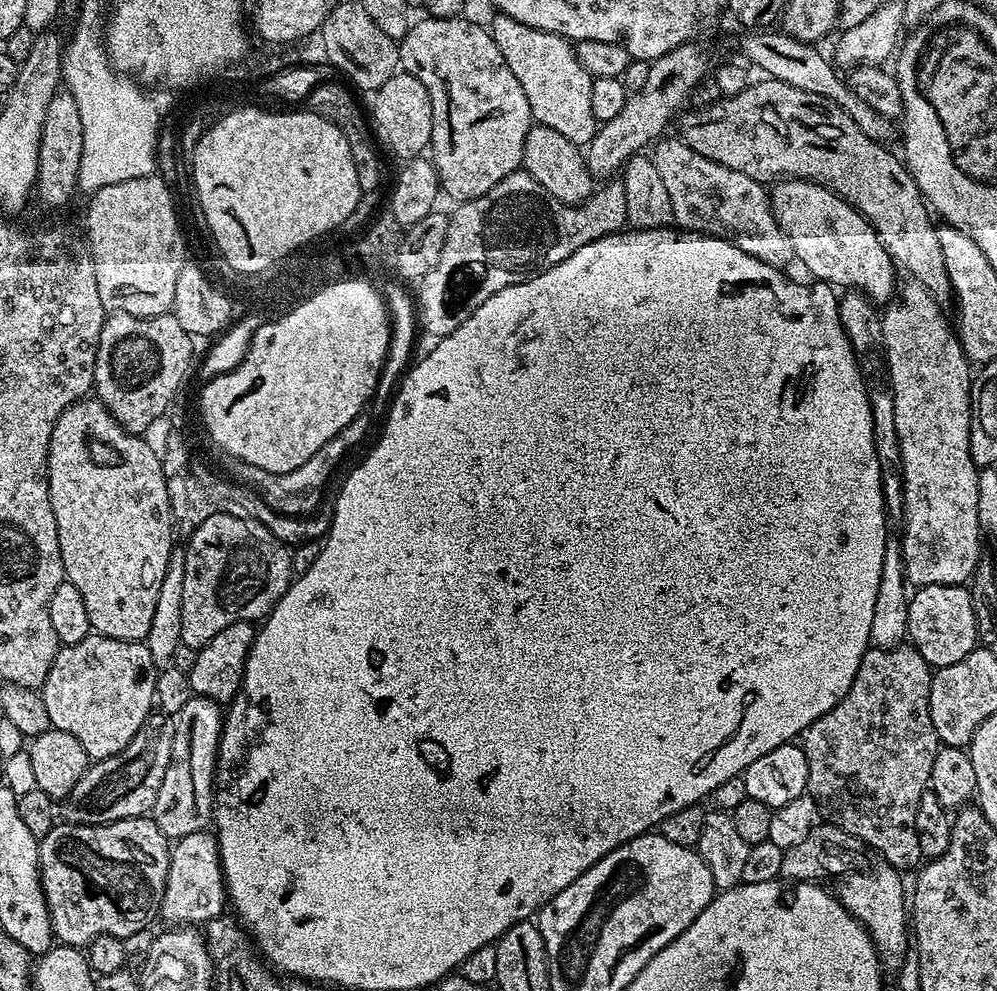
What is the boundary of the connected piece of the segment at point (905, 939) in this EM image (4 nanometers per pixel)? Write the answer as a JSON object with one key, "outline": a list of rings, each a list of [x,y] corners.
{"outline":[[[880,862],[878,866],[869,867],[862,872],[854,872],[839,881],[840,892],[838,899],[840,905],[853,916],[870,934],[885,965],[896,964],[904,956],[904,951],[910,948],[910,904],[906,899],[906,888],[901,873]]]}

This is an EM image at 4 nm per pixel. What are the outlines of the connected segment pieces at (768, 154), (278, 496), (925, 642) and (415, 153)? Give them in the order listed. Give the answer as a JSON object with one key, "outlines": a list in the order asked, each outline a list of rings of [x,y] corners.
{"outlines":[[[[760,78],[757,84],[756,81],[749,83],[748,88],[742,90],[742,94],[734,94],[727,98],[721,98],[718,102],[714,102],[705,108],[693,107],[691,111],[685,111],[679,117],[679,120],[681,120],[678,136],[686,146],[697,151],[698,154],[702,154],[703,157],[713,159],[714,162],[721,163],[722,166],[729,167],[730,170],[738,171],[740,174],[746,174],[754,180],[761,182],[775,182],[781,178],[812,180],[816,184],[826,186],[831,192],[838,193],[846,203],[857,208],[867,218],[870,226],[878,234],[880,241],[884,243],[884,247],[888,249],[888,253],[892,255],[893,264],[899,266],[903,271],[905,268],[909,272],[907,275],[911,279],[921,283],[929,291],[930,297],[934,298],[941,306],[948,306],[953,303],[954,297],[952,295],[952,287],[950,286],[950,278],[946,274],[946,262],[942,258],[942,246],[938,243],[938,224],[929,209],[928,201],[924,199],[924,196],[918,190],[918,186],[908,172],[908,166],[904,163],[903,159],[897,153],[895,156],[894,153],[887,152],[884,149],[887,147],[881,141],[866,138],[866,134],[862,134],[862,130],[858,130],[857,124],[854,123],[854,118],[850,118],[850,114],[846,114],[846,110],[842,110],[842,106],[838,106],[830,98],[822,98],[822,94],[810,94],[810,90],[798,90],[798,86],[790,86],[781,80]]],[[[367,415],[355,416],[347,426],[338,432],[325,446],[308,458],[298,470],[290,470],[286,474],[274,474],[270,470],[258,470],[258,466],[250,466],[243,458],[236,458],[231,461],[231,479],[235,483],[251,490],[266,506],[270,506],[283,516],[303,516],[315,511],[318,504],[318,489],[331,476],[336,466],[341,462],[346,452],[360,443],[369,426],[370,422]]],[[[935,584],[925,588],[917,587],[911,593],[908,602],[907,639],[933,669],[962,662],[966,654],[978,647],[976,608],[972,605],[972,596],[968,590],[959,584]]],[[[397,70],[390,78],[386,78],[386,82],[382,82],[382,86],[375,88],[371,96],[370,129],[375,143],[384,152],[386,150],[390,155],[397,156],[400,162],[423,157],[429,151],[434,130],[434,114],[426,86],[422,86],[414,74]]]]}

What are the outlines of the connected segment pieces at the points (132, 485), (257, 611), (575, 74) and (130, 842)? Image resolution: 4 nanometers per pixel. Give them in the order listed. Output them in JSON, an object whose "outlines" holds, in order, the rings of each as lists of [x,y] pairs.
{"outlines":[[[[85,398],[77,400],[58,418],[48,447],[48,493],[50,494],[50,506],[54,510],[54,522],[58,530],[58,546],[62,554],[67,583],[74,585],[78,589],[78,594],[82,594],[82,602],[86,602],[86,614],[90,614],[90,626],[95,635],[141,642],[147,641],[150,634],[150,621],[154,619],[154,606],[158,602],[158,590],[162,586],[162,577],[166,574],[166,566],[170,562],[170,554],[174,547],[174,541],[172,541],[172,532],[174,533],[172,503],[168,497],[168,483],[162,470],[162,456],[159,451],[155,452],[144,439],[143,435],[125,430],[110,414],[110,410],[106,410],[102,401],[95,398]]],[[[235,511],[210,514],[187,537],[188,544],[183,545],[186,558],[186,575],[182,582],[182,638],[180,643],[194,649],[200,647],[214,634],[226,630],[226,626],[234,626],[234,622],[250,620],[263,621],[279,602],[282,594],[292,585],[292,553],[289,545],[274,538],[266,526]]],[[[503,14],[493,15],[490,31],[498,50],[502,50],[502,58],[506,58],[506,66],[510,66],[514,78],[526,93],[526,102],[530,102],[532,119],[542,126],[550,126],[557,134],[570,138],[578,146],[586,146],[596,137],[598,121],[594,118],[594,109],[590,107],[590,86],[594,77],[576,60],[576,49],[564,37],[553,32],[543,32],[537,28],[526,26],[514,18]]],[[[142,815],[109,824],[60,822],[39,841],[40,881],[50,910],[52,934],[61,945],[83,949],[99,936],[125,938],[147,929],[151,920],[157,919],[170,866],[170,841],[158,830],[155,820]]]]}

